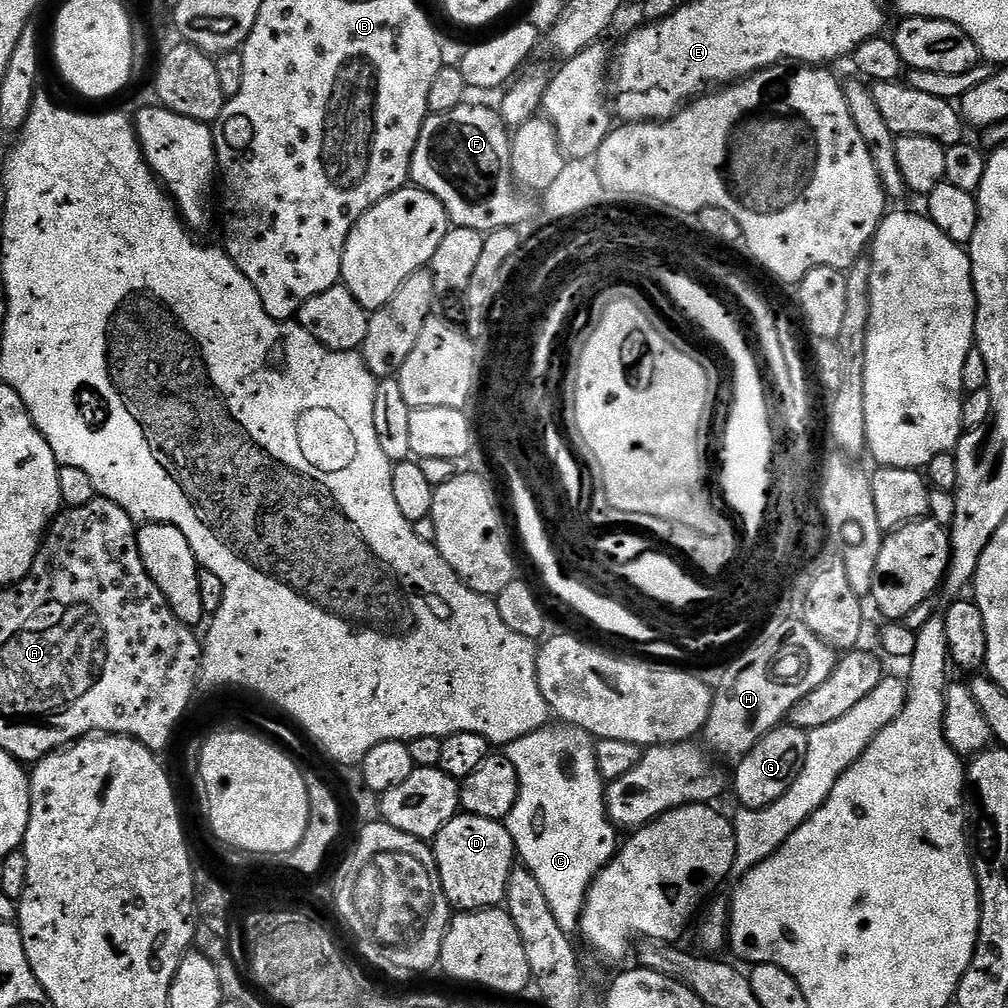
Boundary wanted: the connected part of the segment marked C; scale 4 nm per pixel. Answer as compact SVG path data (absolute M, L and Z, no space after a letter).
M552 722L543 728L526 734L522 738L518 738L514 743L507 745L506 754L510 758L510 762L514 762L514 770L518 770L518 782L520 783L518 802L506 821L508 833L516 847L516 855L519 863L527 868L528 873L538 882L538 886L542 886L542 894L546 894L546 902L550 902L550 910L554 914L554 919L557 920L558 926L562 926L562 930L566 933L575 933L580 927L580 914L584 910L584 899L588 897L588 887L590 887L592 881L596 879L596 875L612 861L618 847L618 839L616 840L618 829L616 825L609 820L608 807L604 805L606 781L601 778L600 771L598 770L598 762L596 761L596 740L589 732L581 728L575 728L572 724Z

